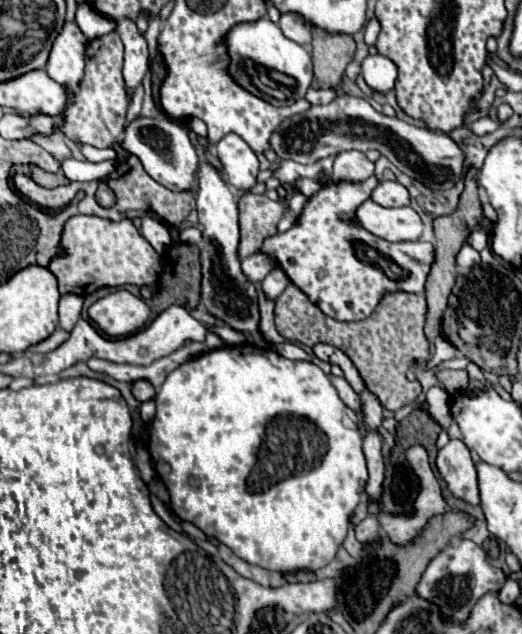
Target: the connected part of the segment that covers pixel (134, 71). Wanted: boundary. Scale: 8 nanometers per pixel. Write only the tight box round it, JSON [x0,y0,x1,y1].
[116,19,148,97]

